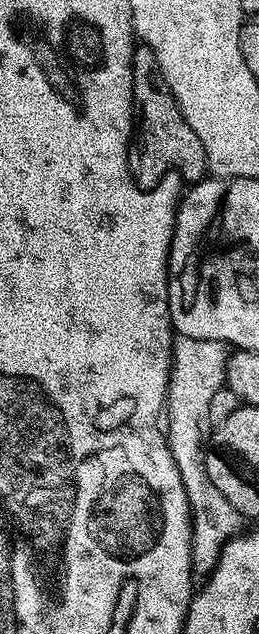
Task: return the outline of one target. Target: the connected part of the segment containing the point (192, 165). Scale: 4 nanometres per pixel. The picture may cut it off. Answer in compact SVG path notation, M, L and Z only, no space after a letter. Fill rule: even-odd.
M142 43L136 44L133 51L133 99L137 120L127 150L127 162L135 184L152 187L170 169L180 173L187 183L204 180L209 173L205 147L201 147L201 139L197 139L193 127L189 127L175 93L169 91L167 78L161 75L161 67L157 63L157 55L153 55L151 48Z

